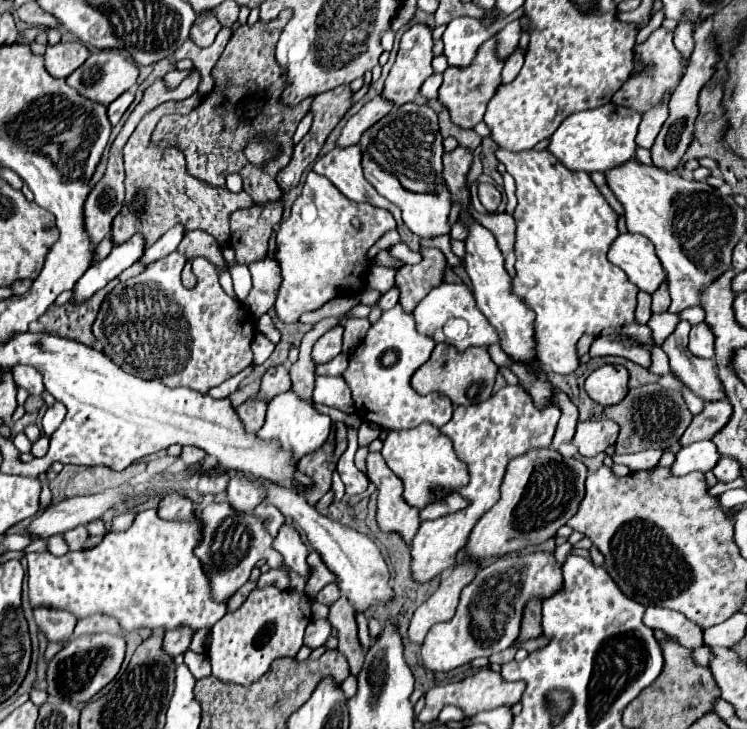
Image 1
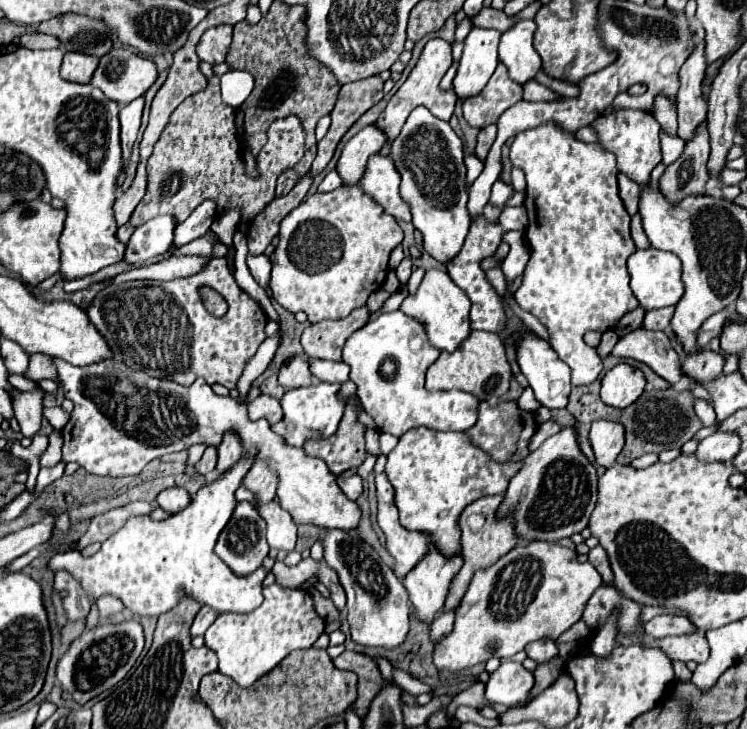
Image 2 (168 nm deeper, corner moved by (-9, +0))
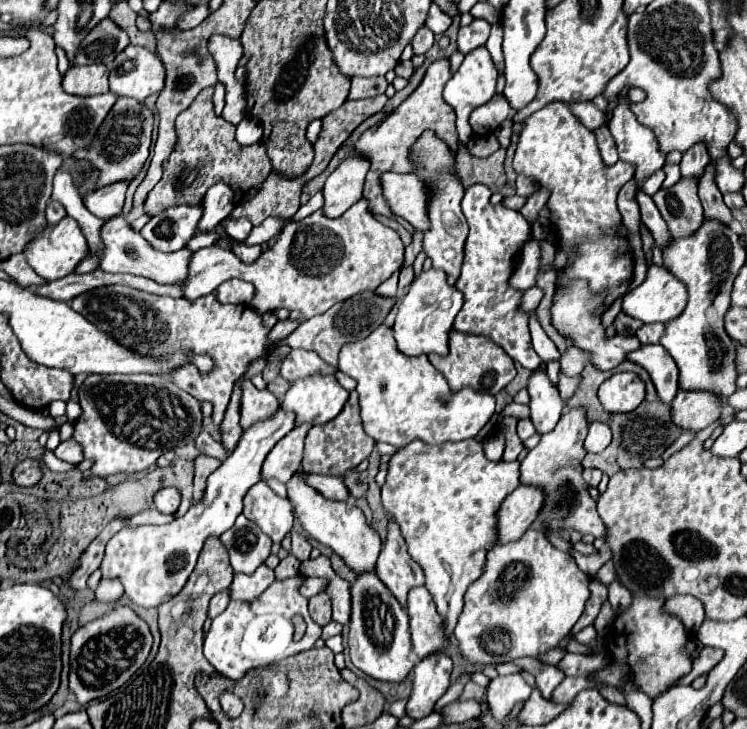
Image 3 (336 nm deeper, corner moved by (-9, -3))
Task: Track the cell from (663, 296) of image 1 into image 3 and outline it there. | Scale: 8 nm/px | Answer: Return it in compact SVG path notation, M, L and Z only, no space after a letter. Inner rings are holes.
M647 323L641 329L637 329L637 337L641 343L659 343L663 329L665 329L665 325L661 325L661 323Z

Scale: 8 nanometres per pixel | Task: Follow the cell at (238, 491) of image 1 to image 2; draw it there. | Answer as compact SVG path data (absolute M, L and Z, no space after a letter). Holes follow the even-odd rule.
M265 460L255 462L249 470L249 476L245 476L243 484L255 492L255 496L259 498L261 504L271 502L275 498L275 490L277 490L277 472L271 470Z

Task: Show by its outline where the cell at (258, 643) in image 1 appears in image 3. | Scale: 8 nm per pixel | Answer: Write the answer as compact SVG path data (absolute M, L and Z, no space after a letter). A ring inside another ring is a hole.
M301 577L271 583L253 603L231 601L229 607L211 621L211 629L205 637L203 653L207 661L225 677L239 681L249 669L277 663L285 657L307 651L321 637L321 627L307 613L307 599L299 593ZM293 615L305 617L307 631L301 641L293 641Z

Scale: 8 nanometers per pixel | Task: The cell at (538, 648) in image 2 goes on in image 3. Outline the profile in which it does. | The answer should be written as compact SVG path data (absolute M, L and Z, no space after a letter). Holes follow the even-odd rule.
M525 657L521 661L515 661L517 667L523 667L525 671L529 671L535 679L537 679L537 687L541 689L541 695L545 699L551 697L553 689L563 681L565 673L557 667L557 665L547 665L547 663L541 663L537 657Z

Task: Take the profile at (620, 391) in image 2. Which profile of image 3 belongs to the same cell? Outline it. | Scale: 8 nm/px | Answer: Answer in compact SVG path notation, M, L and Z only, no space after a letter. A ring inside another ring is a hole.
M615 373L599 387L599 401L607 413L635 411L645 399L645 383L635 373Z

